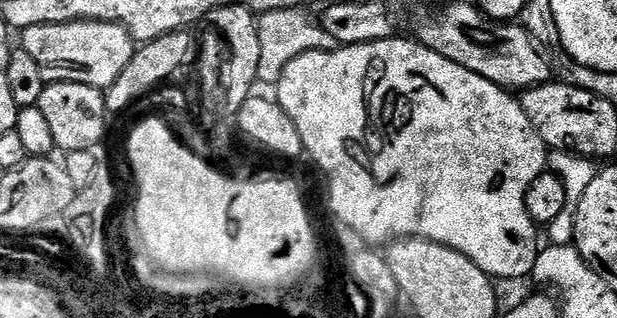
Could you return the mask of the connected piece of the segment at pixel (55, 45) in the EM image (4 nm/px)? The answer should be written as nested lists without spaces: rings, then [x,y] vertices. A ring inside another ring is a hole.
[[[74,20],[64,24],[29,26],[22,29],[21,36],[23,36],[21,47],[25,50],[25,54],[30,54],[35,59],[41,70],[41,78],[45,78],[48,84],[77,82],[104,90],[113,82],[117,82],[117,74],[121,74],[121,70],[129,66],[129,58],[133,58],[137,47],[137,41],[119,24],[100,20]]]

